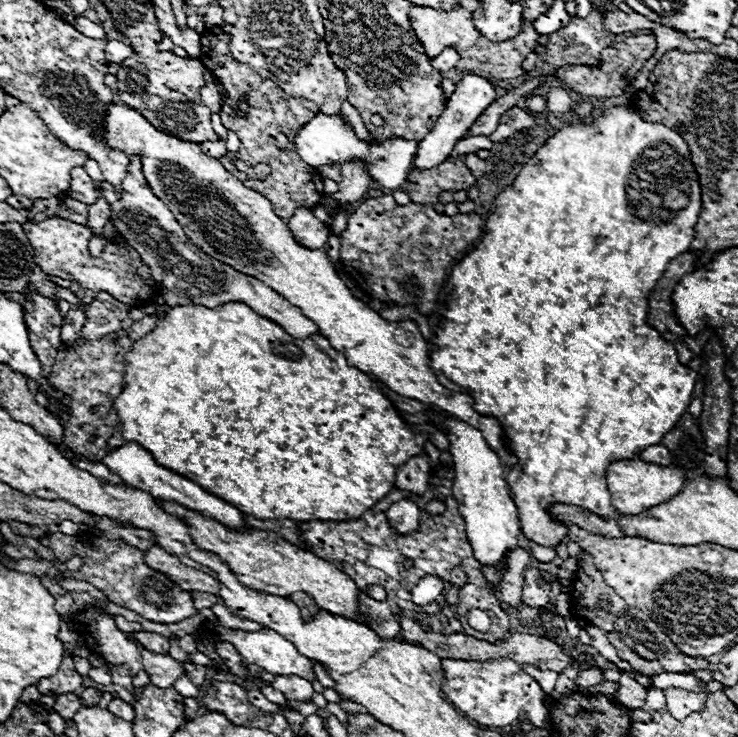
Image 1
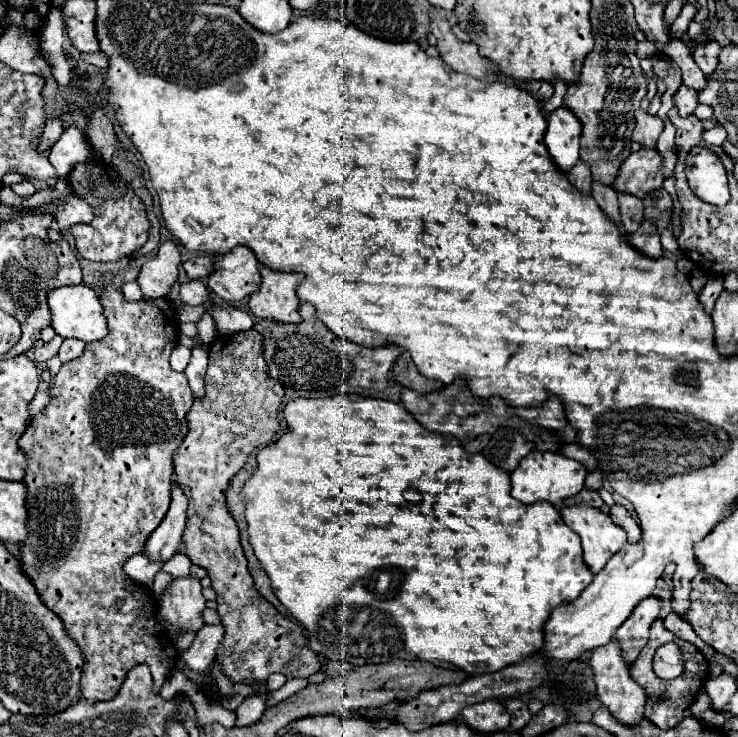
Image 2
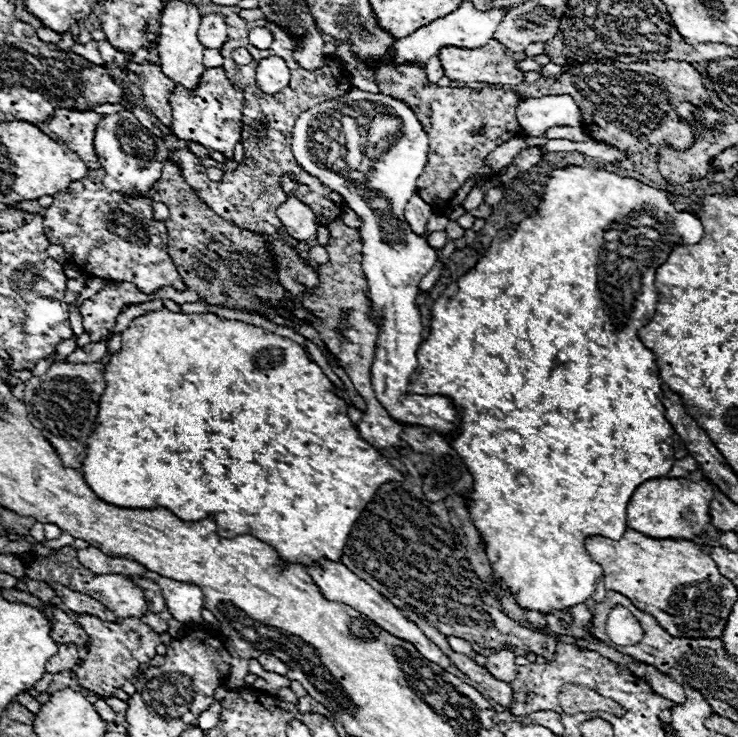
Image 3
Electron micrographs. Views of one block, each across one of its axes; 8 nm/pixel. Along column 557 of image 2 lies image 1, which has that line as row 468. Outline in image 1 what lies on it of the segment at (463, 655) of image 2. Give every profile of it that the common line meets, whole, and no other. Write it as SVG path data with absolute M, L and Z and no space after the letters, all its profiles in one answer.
M610 108L606 112L610 114L596 118L592 124L564 126L562 130L558 130L534 154L534 162L522 168L512 186L496 196L494 208L484 226L484 236L480 236L476 248L452 268L452 274L446 282L446 292L450 294L439 311L442 329L437 330L438 350L429 354L429 359L432 358L440 368L438 370L433 367L432 370L443 386L462 393L464 390L465 394L474 398L474 402L492 406L474 406L474 410L482 416L490 416L500 422L506 436L506 446L518 458L518 464L508 470L506 482L510 486L510 494L516 506L520 506L522 534L534 544L548 548L558 548L568 534L566 524L550 516L550 504L574 504L592 510L600 518L616 518L616 508L612 506L612 498L606 488L606 468L614 460L634 460L640 450L644 450L644 446L654 446L656 442L662 442L662 438L680 420L680 414L686 412L698 378L698 370L705 362L703 357L698 356L688 365L680 364L674 346L662 340L658 332L646 324L646 308L652 288L664 274L668 262L690 248L694 240L694 224L702 208L700 184L694 166L688 158L688 146L682 136L672 128L654 122L644 122L640 114L630 108Z

